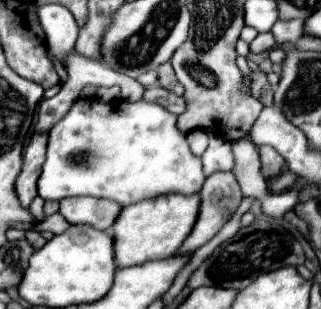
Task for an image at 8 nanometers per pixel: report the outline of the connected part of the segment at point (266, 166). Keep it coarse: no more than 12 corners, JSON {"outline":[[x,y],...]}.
{"outline":[[257,146],[265,180],[281,172],[285,160],[269,146]]}

